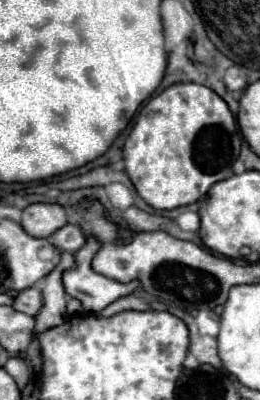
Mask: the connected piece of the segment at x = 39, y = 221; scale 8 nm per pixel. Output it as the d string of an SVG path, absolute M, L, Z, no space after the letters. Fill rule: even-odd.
M31 204L23 210L23 230L35 238L49 238L67 224L65 208L59 204Z

